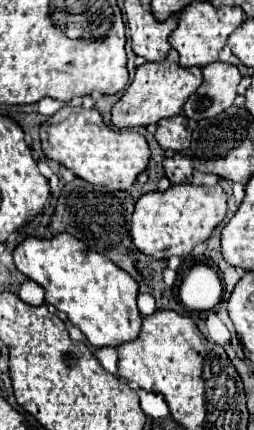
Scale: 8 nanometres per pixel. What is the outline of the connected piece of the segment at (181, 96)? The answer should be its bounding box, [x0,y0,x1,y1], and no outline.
[111,49,203,129]

